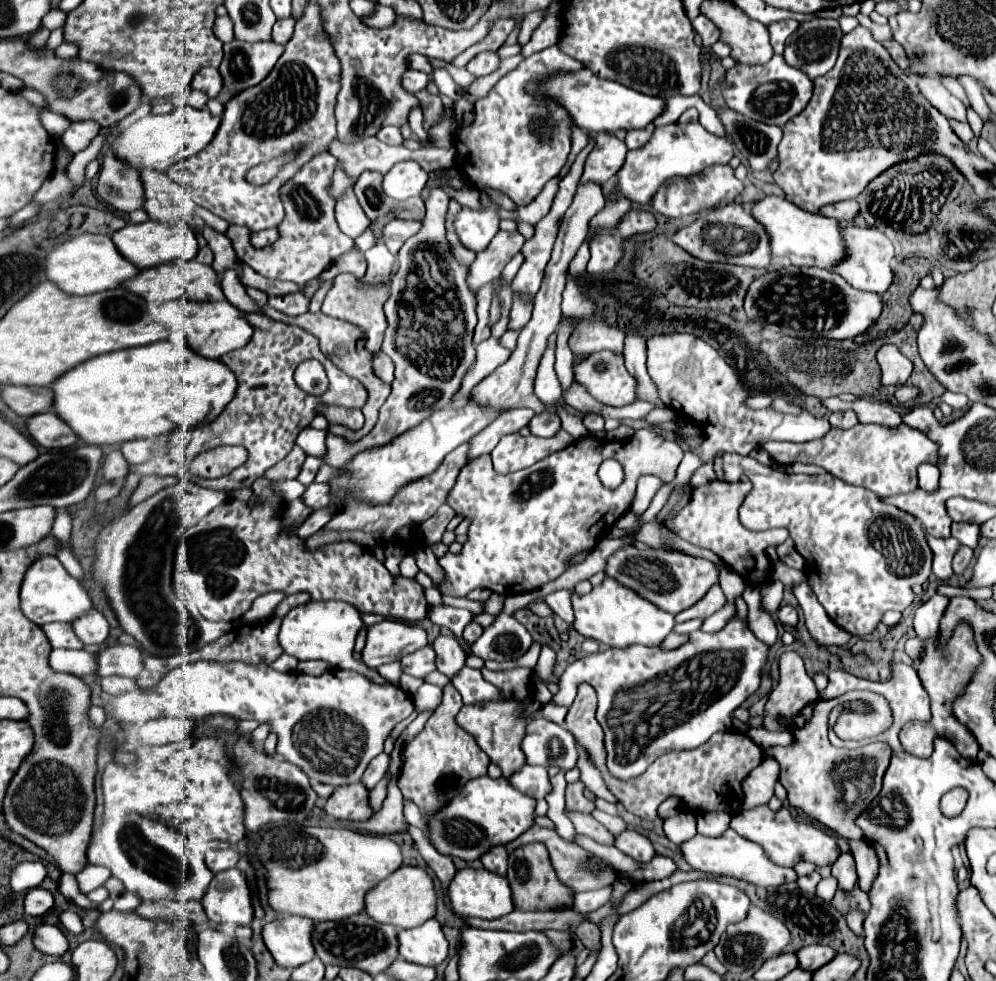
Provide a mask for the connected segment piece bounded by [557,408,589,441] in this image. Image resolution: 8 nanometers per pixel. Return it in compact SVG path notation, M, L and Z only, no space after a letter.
M558 408L557 414L561 418L562 428L571 434L575 441L589 434L580 417L571 416L562 408Z

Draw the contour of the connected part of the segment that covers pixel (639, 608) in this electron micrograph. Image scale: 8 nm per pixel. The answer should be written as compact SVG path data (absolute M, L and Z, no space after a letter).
M605 578L603 584L595 586L589 594L579 596L577 592L571 592L571 604L575 610L575 630L605 646L661 646L675 626L673 614L659 610L647 600L641 600L641 596L629 592L629 588L621 588L617 582L613 582L613 578Z

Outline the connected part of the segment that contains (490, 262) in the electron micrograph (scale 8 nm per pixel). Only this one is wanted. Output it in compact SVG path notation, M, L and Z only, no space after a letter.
M499 230L491 244L481 250L475 262L469 266L469 288L479 290L481 286L499 278L505 264L523 248L525 236L515 232Z

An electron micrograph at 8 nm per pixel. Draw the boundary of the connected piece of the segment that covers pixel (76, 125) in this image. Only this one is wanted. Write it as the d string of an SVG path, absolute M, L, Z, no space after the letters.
M83 120L83 122L71 122L71 126L63 132L61 142L71 152L81 152L89 146L89 142L99 134L101 126L95 120Z

